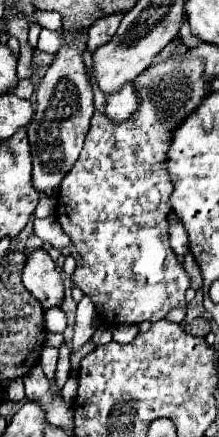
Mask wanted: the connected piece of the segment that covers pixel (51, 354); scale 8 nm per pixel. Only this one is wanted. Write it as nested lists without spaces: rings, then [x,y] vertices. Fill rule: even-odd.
[[[43,347],[41,367],[43,367],[43,371],[47,373],[47,377],[49,377],[49,381],[51,381],[51,391],[53,391],[55,395],[59,395],[59,391],[55,389],[55,365],[57,365],[57,359],[59,359],[57,347]]]

